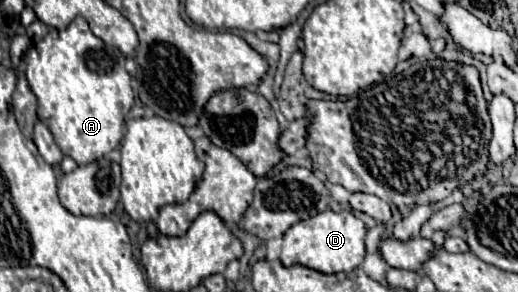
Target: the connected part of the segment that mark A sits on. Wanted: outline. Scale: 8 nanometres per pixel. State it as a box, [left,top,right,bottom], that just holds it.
[24,17,151,165]

